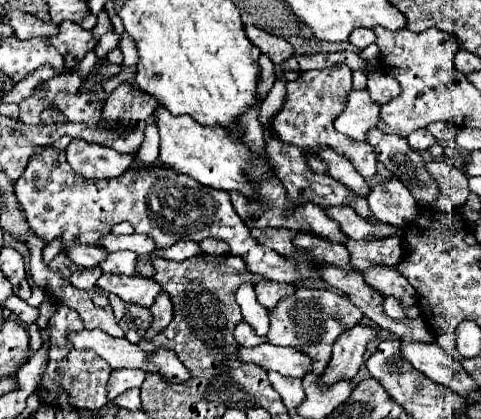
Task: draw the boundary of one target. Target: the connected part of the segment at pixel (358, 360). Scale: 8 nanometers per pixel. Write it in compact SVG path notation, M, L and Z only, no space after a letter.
M356 324L348 328L332 348L332 360L322 376L324 384L334 384L336 380L352 380L364 362L364 350L368 344L378 340L378 330L368 324Z

